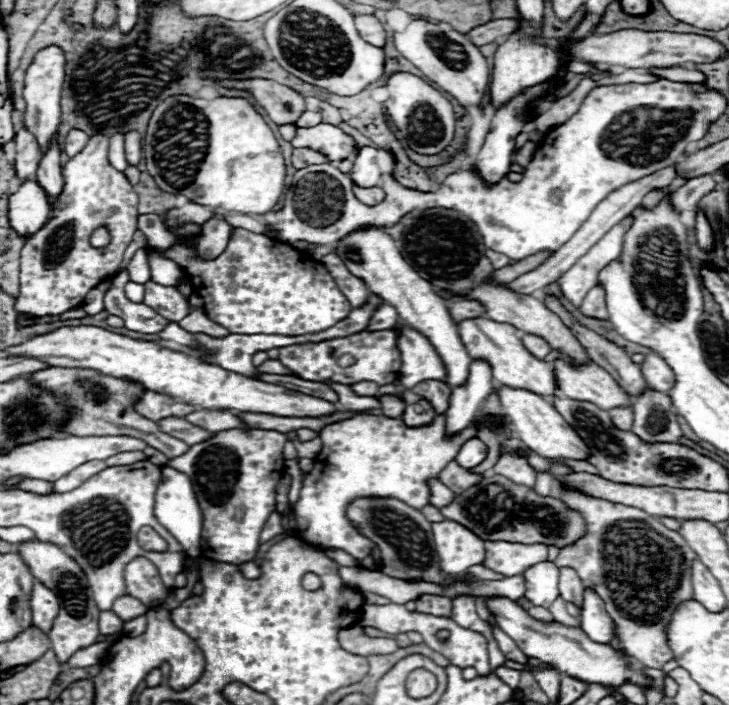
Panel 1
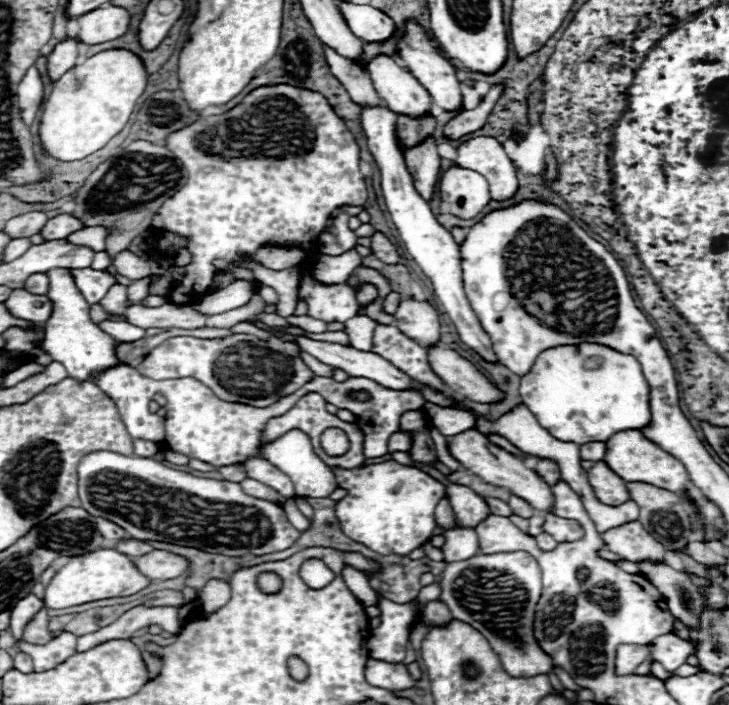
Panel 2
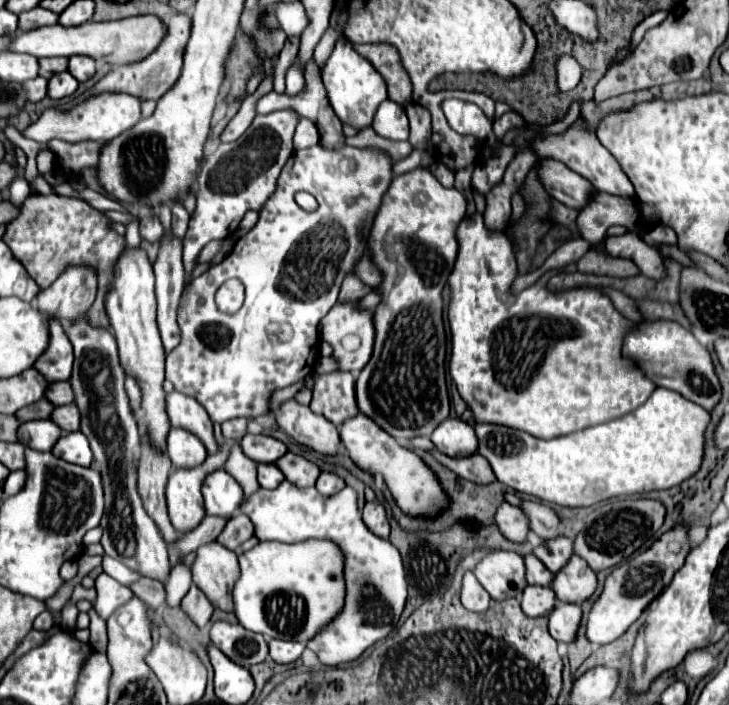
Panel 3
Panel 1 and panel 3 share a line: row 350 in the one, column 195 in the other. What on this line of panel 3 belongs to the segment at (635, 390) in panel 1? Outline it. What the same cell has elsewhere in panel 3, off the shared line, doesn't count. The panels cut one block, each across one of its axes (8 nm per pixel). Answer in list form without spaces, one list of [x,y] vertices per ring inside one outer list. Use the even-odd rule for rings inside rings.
[[[192,586],[188,590],[188,594],[184,596],[182,600],[182,610],[188,614],[188,618],[200,628],[208,628],[208,622],[210,622],[210,616],[214,612],[214,606],[210,604],[210,600],[196,588]]]

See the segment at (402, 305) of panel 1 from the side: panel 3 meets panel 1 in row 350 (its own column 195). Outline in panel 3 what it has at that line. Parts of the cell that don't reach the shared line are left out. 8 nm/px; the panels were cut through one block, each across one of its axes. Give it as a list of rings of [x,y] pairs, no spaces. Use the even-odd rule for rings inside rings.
[[[172,428],[168,436],[168,456],[176,468],[192,468],[206,460],[204,444],[182,428]]]

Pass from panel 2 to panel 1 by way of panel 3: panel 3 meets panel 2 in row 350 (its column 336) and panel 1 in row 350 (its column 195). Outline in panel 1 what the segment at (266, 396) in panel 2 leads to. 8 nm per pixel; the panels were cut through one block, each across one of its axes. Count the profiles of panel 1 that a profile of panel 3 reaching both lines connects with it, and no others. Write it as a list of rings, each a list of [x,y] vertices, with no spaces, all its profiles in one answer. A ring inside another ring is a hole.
[[[378,330],[378,332],[360,332],[356,336],[326,340],[320,344],[300,344],[280,348],[280,362],[296,372],[304,380],[334,380],[340,384],[354,382],[376,382],[378,386],[390,384],[402,366],[400,352],[396,348],[396,332],[394,330]]]

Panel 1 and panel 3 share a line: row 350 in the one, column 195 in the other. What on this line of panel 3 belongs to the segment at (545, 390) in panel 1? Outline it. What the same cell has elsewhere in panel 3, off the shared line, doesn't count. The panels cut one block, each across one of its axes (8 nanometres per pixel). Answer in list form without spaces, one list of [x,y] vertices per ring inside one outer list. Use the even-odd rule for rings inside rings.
[[[222,448],[218,454],[208,456],[206,462],[196,468],[176,468],[170,474],[166,500],[168,500],[170,522],[178,534],[190,532],[190,528],[196,528],[206,516],[200,486],[210,472],[224,468],[228,460],[228,452],[230,450]]]

